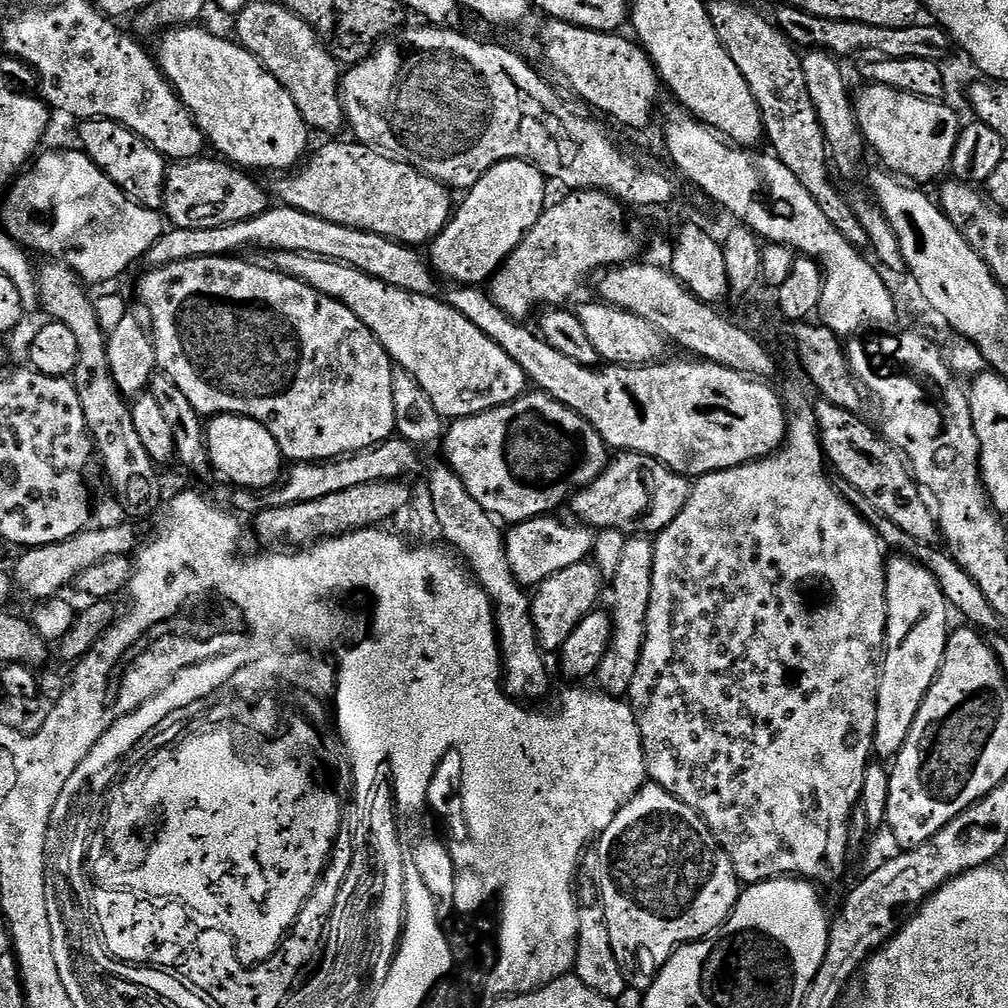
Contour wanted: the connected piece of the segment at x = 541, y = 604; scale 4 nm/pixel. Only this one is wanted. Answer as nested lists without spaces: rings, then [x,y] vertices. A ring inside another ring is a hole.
[[[585,562],[567,567],[537,585],[536,594],[533,593],[529,609],[537,644],[543,651],[559,651],[581,619],[595,609],[600,579],[602,578],[596,566]]]

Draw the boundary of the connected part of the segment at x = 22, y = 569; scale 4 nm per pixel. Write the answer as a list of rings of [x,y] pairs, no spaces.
[[[122,524],[100,530],[87,528],[76,536],[71,536],[61,543],[47,544],[46,547],[27,549],[11,571],[13,585],[33,600],[47,600],[55,595],[62,586],[75,581],[82,570],[94,566],[95,562],[108,557],[129,555],[138,544],[132,527]]]

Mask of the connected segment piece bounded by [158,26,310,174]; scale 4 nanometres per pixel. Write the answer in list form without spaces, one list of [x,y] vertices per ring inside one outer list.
[[[180,26],[175,30],[165,31],[159,37],[158,63],[160,71],[171,82],[172,89],[180,95],[181,102],[192,112],[196,124],[204,132],[205,141],[211,147],[213,144],[225,161],[244,170],[265,168],[268,172],[284,174],[295,169],[309,151],[310,129],[304,123],[298,106],[294,106],[294,98],[290,98],[287,90],[239,43],[231,39],[223,40],[204,28],[192,27],[196,26]]]

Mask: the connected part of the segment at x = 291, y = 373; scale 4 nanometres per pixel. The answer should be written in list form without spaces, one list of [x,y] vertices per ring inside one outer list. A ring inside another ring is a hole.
[[[235,255],[203,256],[193,260],[183,260],[173,264],[164,264],[161,268],[152,268],[140,280],[140,300],[152,319],[150,335],[153,352],[156,355],[157,369],[168,376],[178,390],[186,396],[190,406],[200,413],[201,417],[214,416],[249,416],[256,420],[278,442],[281,457],[292,462],[327,462],[339,460],[341,456],[350,456],[372,448],[384,440],[393,439],[396,432],[394,418],[394,390],[392,389],[392,374],[394,361],[388,355],[382,342],[360,321],[352,311],[340,300],[330,298],[318,290],[314,290],[304,280],[277,272],[271,266],[263,268],[260,264],[251,264],[248,260],[236,260]]]

